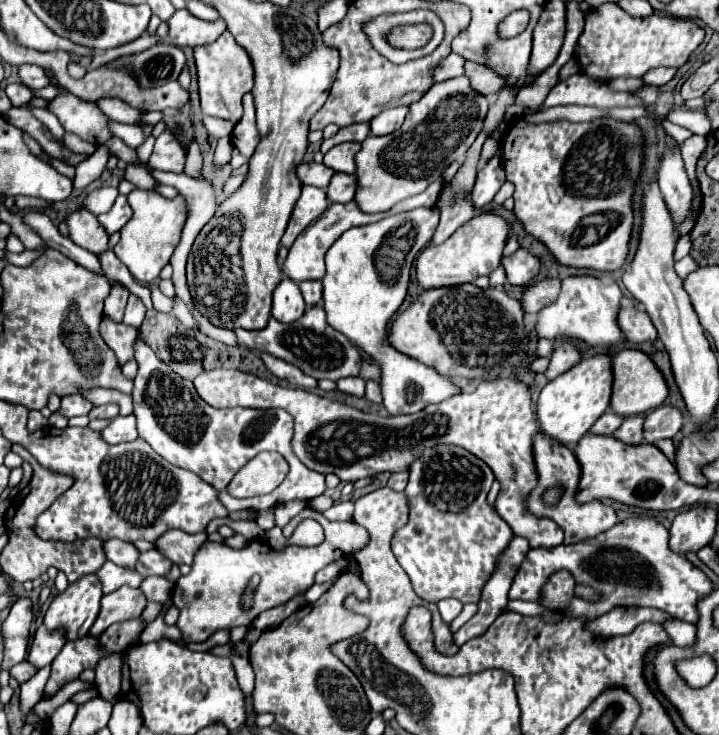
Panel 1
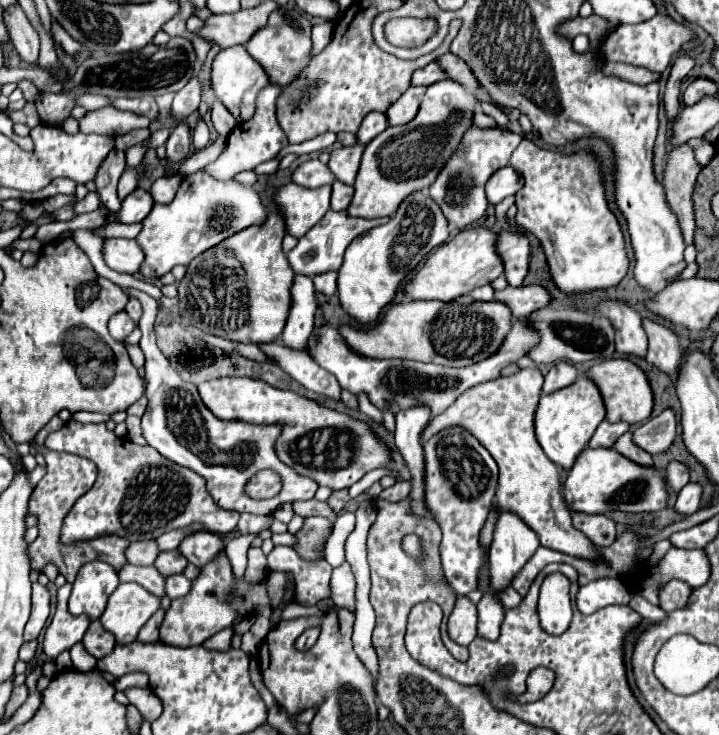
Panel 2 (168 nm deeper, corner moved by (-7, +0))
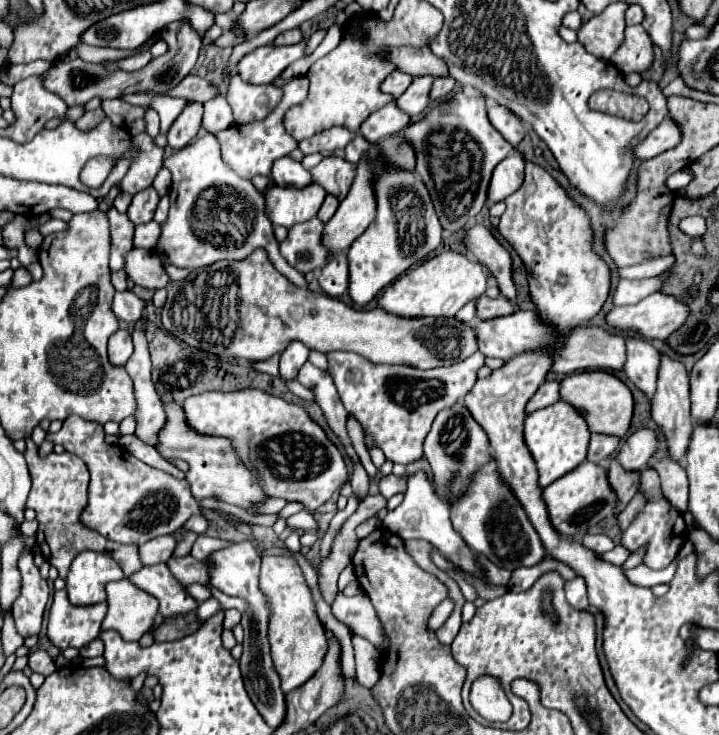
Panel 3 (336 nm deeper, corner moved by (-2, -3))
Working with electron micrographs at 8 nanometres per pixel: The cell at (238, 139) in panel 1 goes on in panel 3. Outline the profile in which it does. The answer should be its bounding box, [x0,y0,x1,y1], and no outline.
[215,77,309,179]

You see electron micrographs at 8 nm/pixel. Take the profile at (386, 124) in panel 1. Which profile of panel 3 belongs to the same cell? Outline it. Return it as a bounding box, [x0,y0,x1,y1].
[395,77,433,117]

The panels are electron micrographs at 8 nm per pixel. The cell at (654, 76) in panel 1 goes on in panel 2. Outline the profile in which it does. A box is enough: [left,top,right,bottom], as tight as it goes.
[604,62,660,84]

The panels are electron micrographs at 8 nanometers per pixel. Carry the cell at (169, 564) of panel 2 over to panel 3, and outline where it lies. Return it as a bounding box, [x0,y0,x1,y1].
[167,555,207,585]

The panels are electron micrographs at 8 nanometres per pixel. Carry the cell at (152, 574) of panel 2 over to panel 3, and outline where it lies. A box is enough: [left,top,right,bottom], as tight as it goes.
[127,563,197,617]

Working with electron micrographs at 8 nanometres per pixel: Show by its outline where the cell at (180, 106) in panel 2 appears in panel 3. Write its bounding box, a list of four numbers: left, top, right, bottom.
[145,109,159,137]

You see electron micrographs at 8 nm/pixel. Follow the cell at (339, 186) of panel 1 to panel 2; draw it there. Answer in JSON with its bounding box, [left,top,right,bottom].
[330,182,354,210]

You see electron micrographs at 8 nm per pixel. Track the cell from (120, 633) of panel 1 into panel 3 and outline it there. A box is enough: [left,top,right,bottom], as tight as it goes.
[79,637,103,657]

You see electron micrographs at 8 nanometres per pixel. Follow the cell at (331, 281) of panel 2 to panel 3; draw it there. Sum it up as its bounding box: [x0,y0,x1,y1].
[319,253,347,297]

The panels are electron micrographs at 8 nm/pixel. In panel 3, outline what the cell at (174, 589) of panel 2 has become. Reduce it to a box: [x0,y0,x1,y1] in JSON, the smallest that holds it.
[185,583,211,603]

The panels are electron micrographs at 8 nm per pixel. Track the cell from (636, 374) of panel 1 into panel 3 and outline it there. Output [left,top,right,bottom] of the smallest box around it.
[561,371,633,437]

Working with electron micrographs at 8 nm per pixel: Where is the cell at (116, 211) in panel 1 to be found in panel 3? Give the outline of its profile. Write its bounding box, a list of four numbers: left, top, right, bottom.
[127,187,159,225]

